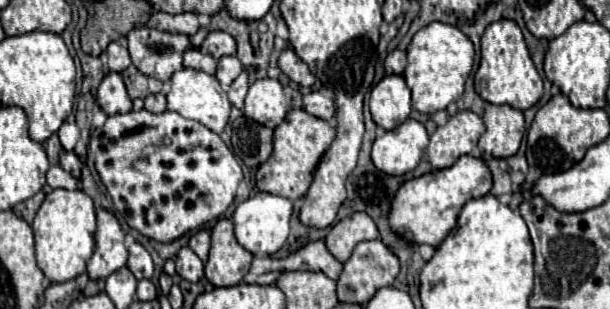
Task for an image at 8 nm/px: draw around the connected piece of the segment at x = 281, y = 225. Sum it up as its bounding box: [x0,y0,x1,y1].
[231,193,293,255]

